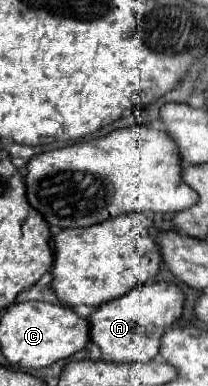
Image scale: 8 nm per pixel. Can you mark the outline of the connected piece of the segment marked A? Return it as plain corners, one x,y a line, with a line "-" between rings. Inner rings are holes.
145,283
119,299
103,303
87,317
89,341
101,349
101,361
131,363
151,361
159,351
159,339
167,327
181,317
183,293
175,283
-
133,355
133,357
129,357

